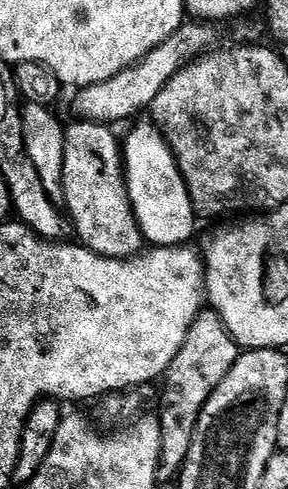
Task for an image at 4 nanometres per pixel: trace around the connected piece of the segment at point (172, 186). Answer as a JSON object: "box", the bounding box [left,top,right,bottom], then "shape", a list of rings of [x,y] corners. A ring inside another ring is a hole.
{"box":[124,122,196,245],"shape":[[[153,122],[138,124],[124,136],[126,189],[134,207],[134,217],[143,237],[151,245],[185,245],[194,232],[196,213],[190,201],[188,186],[178,168],[178,159]]]}

